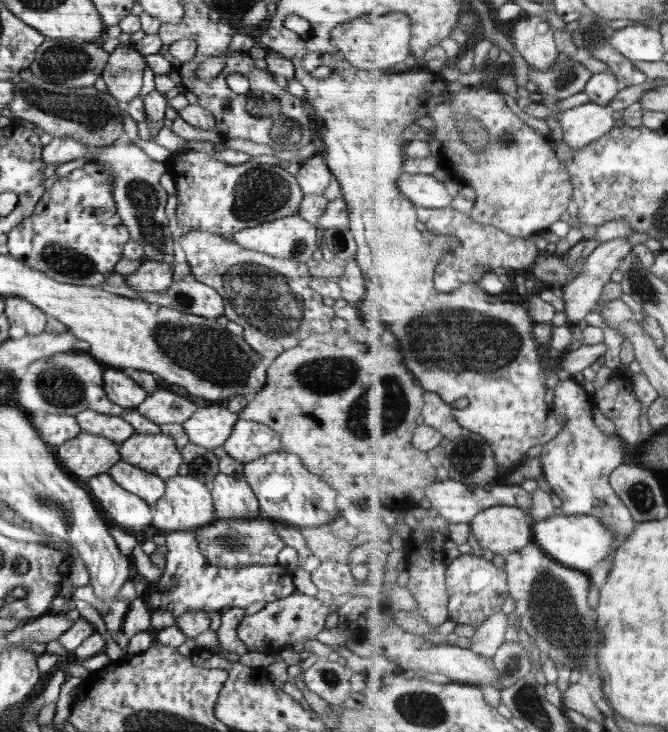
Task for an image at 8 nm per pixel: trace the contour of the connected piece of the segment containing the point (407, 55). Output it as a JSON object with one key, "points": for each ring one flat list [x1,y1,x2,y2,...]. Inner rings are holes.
{"points":[[392,12,384,16,360,16,356,20,336,25,330,40,344,59,357,70,387,71,406,66,413,61,412,18,406,12]]}

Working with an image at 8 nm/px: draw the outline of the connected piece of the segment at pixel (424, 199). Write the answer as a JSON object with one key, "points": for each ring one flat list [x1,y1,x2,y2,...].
{"points":[[406,170,400,177,399,185,401,191,415,200,420,207,444,208,452,206,454,202,448,186,432,174,412,174]]}

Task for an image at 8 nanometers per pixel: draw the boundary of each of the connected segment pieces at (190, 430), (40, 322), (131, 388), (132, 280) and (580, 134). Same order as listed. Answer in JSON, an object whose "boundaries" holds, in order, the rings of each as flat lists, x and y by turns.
{"boundaries":[[[217,403,197,408,181,426,186,431,190,443,212,450,223,446,238,419,239,416,227,409,225,404]],[[16,296,4,298,4,304,4,315,10,325,19,325,24,328,28,336,37,337,44,333,48,317,35,304]],[[116,368,104,371,103,388,108,400,125,409,137,407,149,396,124,370]],[[143,260,139,271,128,275,126,284,136,292,166,292,173,284,174,264]],[[590,99,584,104,575,104,561,115,564,138,574,148,591,145,618,127,614,111,610,105,604,106]]]}

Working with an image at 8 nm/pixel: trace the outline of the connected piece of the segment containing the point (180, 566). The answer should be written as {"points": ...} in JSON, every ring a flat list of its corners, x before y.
{"points":[[168,532,165,536,166,548,166,563,163,569,162,576,155,583,152,583,152,588,144,594,144,601,150,607,150,611,169,611,175,619,184,614,186,611,219,611,227,606,228,608,247,608,254,602,274,602,276,599,283,599,285,596,290,596,296,592,295,584,293,583,293,573,289,569,285,569,281,565,250,565,238,568,224,568,211,565,206,557,198,549,198,540,196,540,197,532]]}

